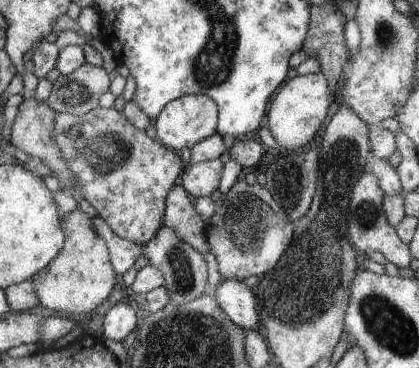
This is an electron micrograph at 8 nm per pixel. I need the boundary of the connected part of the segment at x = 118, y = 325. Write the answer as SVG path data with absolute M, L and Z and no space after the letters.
M123 299L106 313L103 323L104 338L110 338L116 342L122 342L126 336L130 336L139 328L136 306L129 299Z

